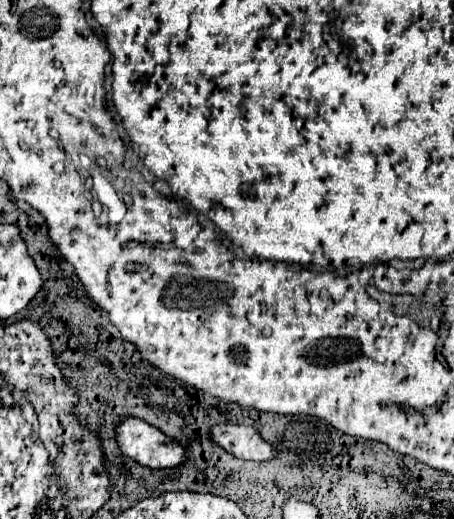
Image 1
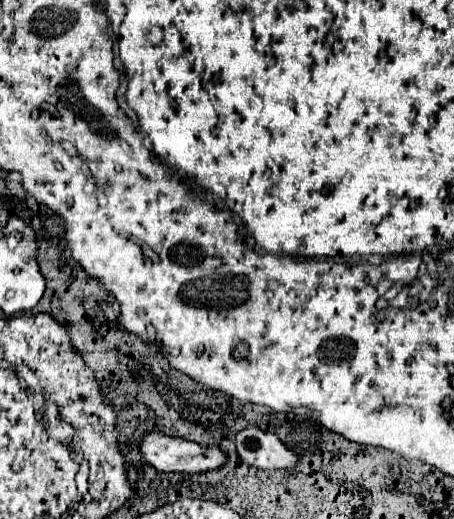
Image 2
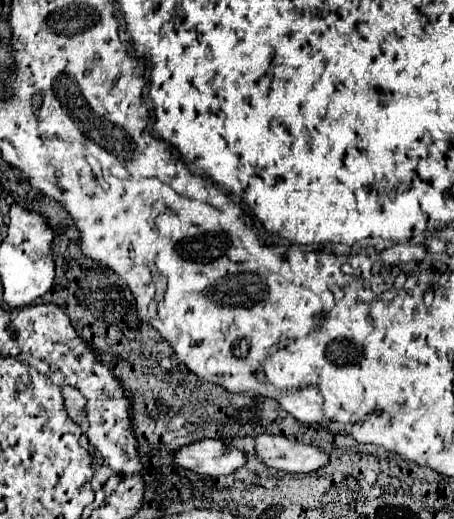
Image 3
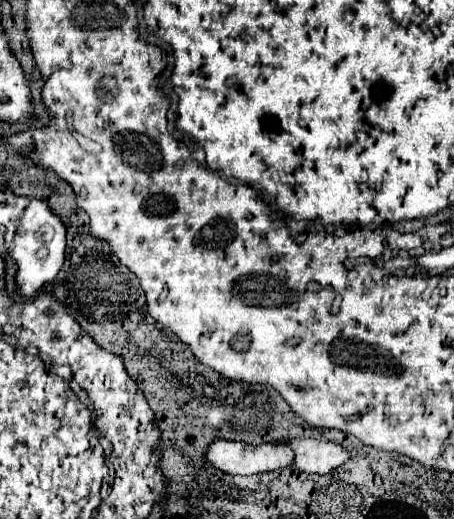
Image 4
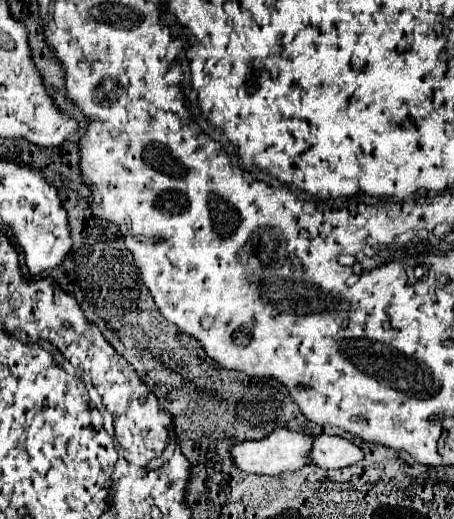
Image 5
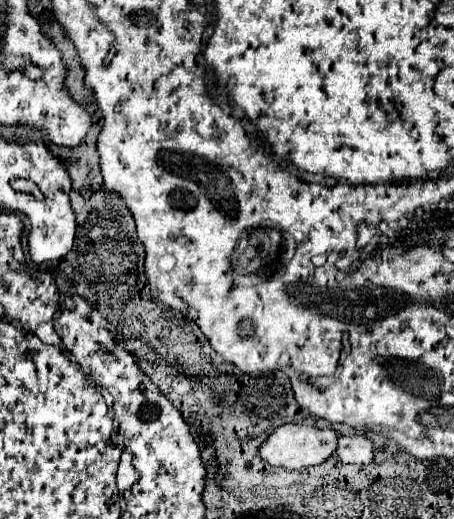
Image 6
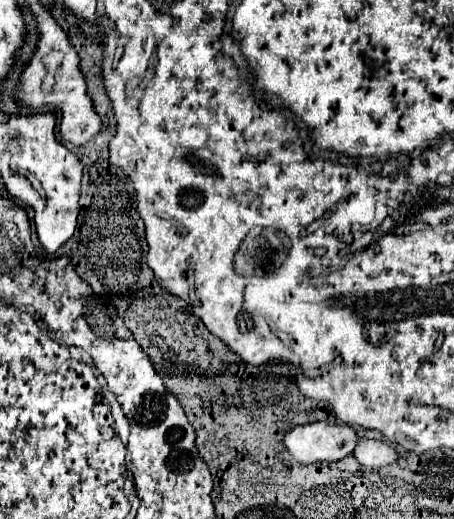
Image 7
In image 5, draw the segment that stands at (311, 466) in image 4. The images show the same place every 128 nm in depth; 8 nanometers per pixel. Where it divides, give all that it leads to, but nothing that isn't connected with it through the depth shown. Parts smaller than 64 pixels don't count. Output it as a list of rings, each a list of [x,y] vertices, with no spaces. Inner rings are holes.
[[[322,434],[314,438],[314,448],[310,452],[310,458],[312,464],[324,470],[334,470],[360,462],[364,458],[364,450],[346,438]]]

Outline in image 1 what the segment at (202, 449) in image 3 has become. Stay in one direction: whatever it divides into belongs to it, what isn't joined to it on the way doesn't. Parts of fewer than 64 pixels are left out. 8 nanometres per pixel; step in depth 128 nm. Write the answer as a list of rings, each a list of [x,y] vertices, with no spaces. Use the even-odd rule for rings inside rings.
[[[124,418],[116,428],[116,438],[126,456],[148,468],[178,468],[188,460],[178,440],[140,418]]]

